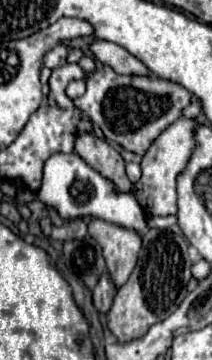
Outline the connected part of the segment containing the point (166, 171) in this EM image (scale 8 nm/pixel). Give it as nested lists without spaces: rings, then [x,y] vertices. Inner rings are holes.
[[[180,117],[172,123],[172,127],[166,127],[154,139],[146,155],[142,157],[142,179],[134,185],[134,197],[138,199],[146,215],[176,215],[176,179],[184,173],[192,151],[196,149],[196,127],[196,119]]]

